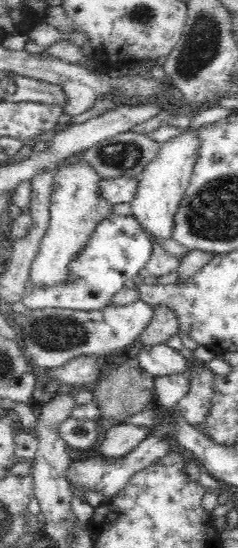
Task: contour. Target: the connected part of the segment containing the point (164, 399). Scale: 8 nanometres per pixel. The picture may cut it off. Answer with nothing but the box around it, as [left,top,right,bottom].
[154,371,190,408]

